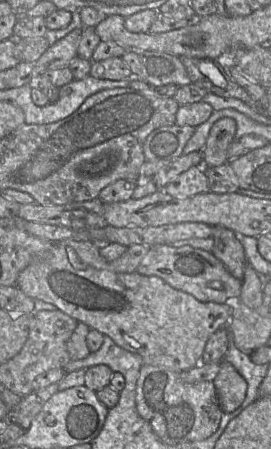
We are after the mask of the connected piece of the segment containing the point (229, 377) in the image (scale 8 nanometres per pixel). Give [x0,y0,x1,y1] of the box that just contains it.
[213,360,247,413]

